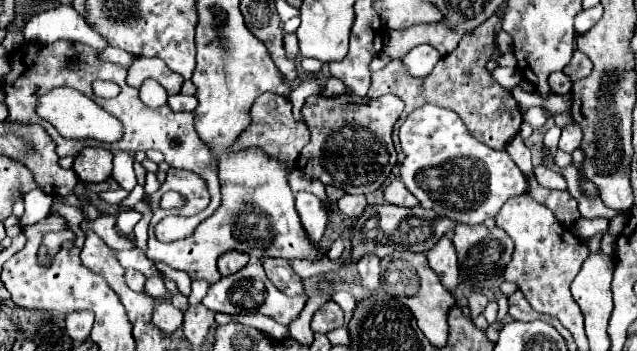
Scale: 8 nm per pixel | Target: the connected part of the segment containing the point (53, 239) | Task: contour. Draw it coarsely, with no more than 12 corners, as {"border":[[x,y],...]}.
{"border":[[72,230],[47,233],[42,244],[53,256],[63,242],[74,241]]}

